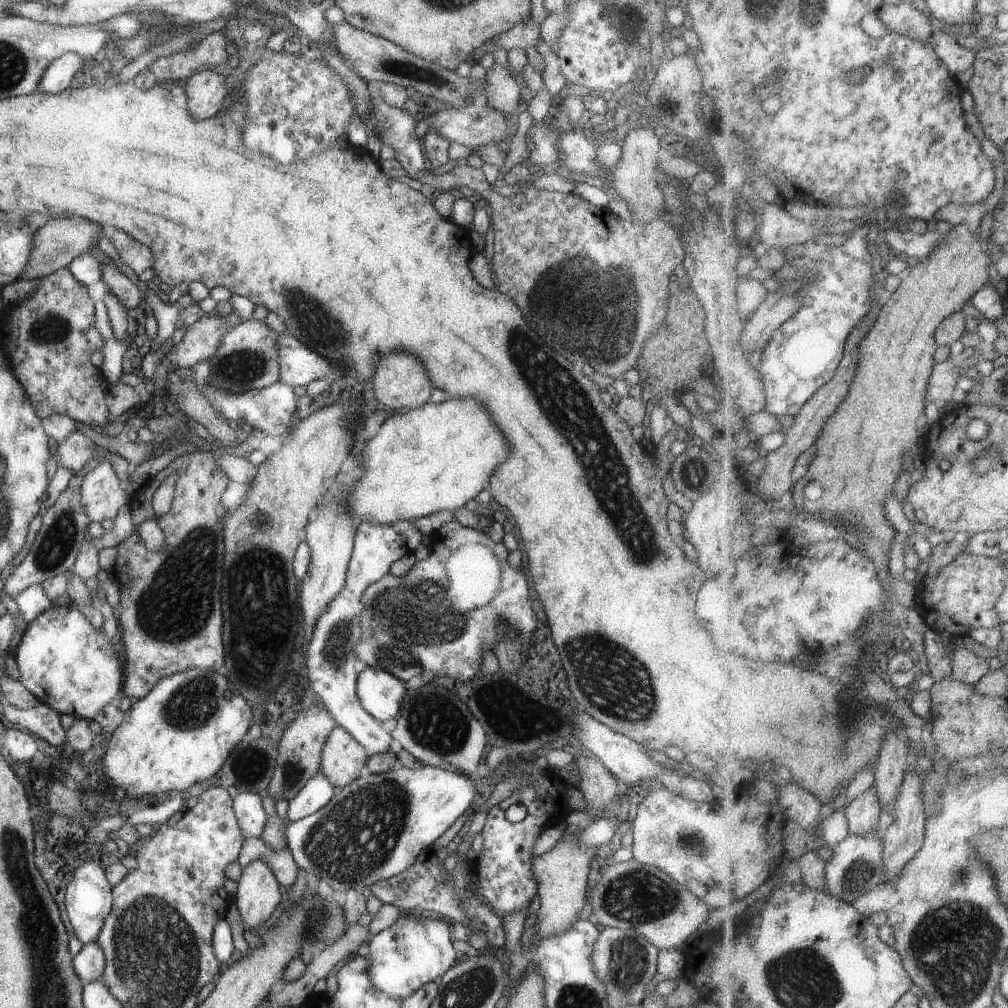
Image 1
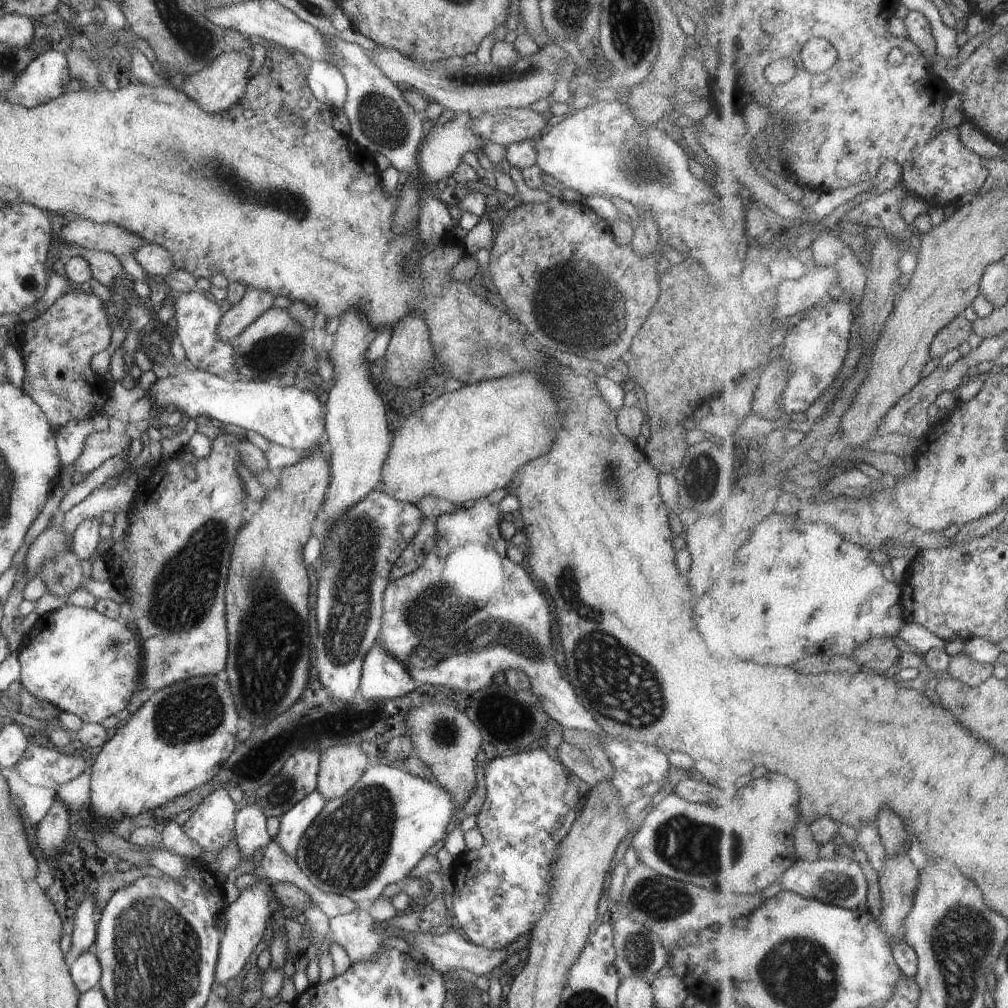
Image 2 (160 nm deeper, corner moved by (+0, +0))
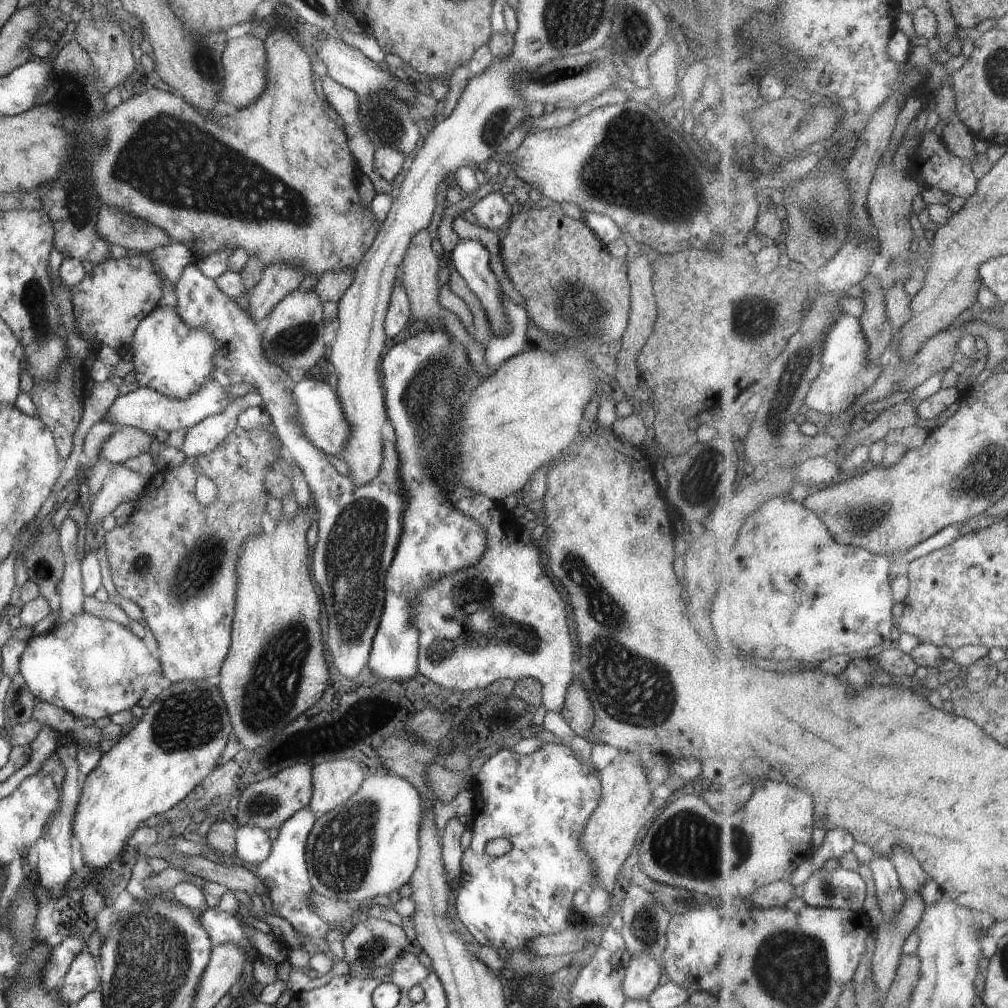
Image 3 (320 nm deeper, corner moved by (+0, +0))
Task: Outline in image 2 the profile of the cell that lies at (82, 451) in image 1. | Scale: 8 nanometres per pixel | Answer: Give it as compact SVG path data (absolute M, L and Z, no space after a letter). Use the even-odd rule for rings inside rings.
M108 430L91 433L83 441L83 450L73 465L80 472L90 473L108 458L121 455L128 448L129 442L125 433L111 433Z

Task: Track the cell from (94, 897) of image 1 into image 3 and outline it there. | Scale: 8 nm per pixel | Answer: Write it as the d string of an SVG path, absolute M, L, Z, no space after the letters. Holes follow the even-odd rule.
M66 937L62 943L52 948L46 963L40 969L42 974L41 986L45 990L53 990L61 983L61 978L69 969L73 958L82 950L85 950L85 941L78 937Z

